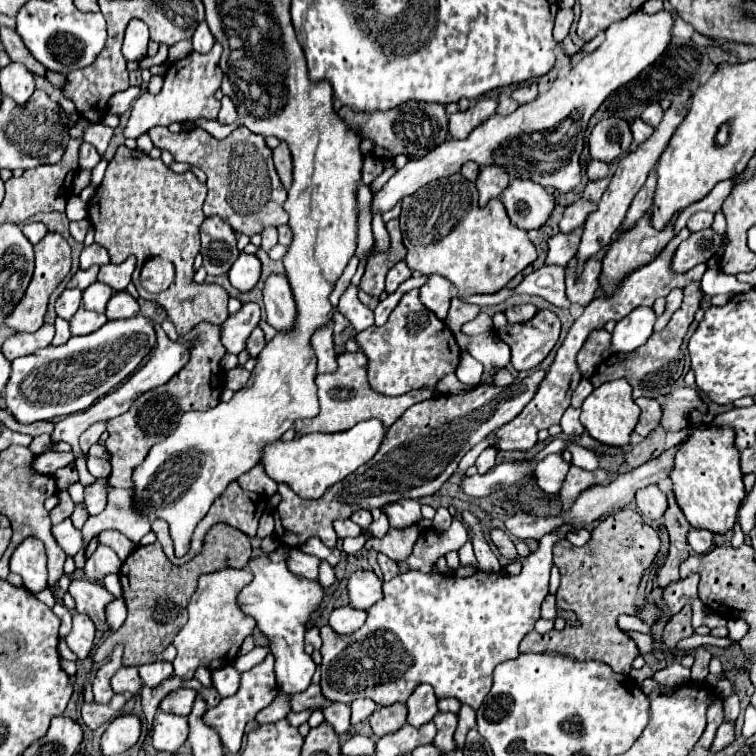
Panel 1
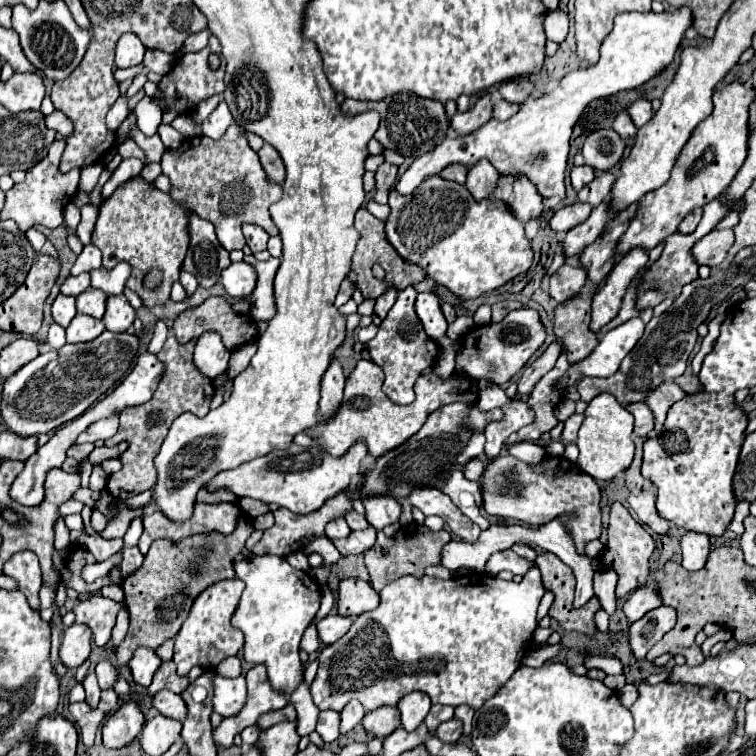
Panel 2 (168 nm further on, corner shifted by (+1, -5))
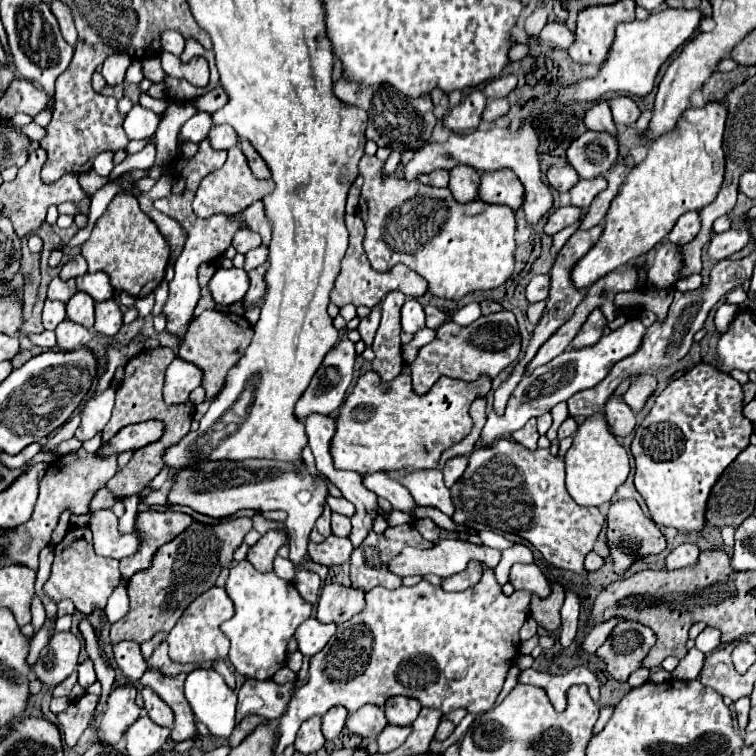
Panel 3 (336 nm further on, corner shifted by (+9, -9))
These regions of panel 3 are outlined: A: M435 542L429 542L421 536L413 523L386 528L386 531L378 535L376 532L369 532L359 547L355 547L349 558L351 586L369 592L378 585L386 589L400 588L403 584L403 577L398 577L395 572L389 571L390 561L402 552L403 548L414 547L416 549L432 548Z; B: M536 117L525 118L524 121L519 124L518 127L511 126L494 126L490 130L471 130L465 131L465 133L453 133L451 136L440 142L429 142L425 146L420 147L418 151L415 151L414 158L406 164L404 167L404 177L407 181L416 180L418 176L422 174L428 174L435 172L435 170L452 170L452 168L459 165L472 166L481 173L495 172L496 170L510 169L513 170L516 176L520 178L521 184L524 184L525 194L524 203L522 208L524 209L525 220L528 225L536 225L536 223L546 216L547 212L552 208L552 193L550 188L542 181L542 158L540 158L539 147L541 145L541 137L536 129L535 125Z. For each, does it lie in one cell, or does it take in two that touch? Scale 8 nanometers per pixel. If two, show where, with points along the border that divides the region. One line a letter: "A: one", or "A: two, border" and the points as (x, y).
A: one
B: one

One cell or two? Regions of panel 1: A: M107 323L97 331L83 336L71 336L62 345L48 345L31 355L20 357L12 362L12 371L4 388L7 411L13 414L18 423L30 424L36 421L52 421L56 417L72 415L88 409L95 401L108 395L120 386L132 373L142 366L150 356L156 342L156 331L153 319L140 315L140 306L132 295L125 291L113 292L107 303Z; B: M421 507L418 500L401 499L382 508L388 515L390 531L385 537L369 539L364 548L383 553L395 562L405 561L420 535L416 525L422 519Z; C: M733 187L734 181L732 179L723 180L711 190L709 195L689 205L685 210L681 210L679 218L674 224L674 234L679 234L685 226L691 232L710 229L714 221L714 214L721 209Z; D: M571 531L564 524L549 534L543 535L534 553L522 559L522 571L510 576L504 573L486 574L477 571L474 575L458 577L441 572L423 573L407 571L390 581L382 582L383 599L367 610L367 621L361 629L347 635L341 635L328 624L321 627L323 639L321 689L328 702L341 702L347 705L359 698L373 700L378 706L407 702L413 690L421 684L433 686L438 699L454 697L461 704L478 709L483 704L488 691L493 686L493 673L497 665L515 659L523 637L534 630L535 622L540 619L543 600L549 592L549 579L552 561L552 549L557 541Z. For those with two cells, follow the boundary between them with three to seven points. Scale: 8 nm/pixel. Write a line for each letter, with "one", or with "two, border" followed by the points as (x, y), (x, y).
A: two, border (139, 314), (129, 318), (107, 320)
B: two, border (415, 526), (412, 525), (403, 530), (390, 528)
C: two, border (713, 214), (709, 211), (699, 210), (686, 222), (687, 225)
D: one

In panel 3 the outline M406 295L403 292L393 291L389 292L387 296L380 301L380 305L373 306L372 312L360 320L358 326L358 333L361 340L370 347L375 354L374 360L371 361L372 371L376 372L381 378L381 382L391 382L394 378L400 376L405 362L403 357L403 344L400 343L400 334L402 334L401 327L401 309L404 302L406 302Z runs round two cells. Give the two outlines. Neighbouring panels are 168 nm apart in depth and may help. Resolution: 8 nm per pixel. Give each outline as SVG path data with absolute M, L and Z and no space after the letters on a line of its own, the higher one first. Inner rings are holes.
M393 291L380 301L381 322L371 344L375 354L371 367L381 382L391 382L400 376L407 364L403 357L403 344L400 343L403 331L401 309L406 299L403 292Z
M376 305L373 306L371 310L372 312L370 312L366 318L360 320L360 324L357 328L361 340L366 343L367 347L371 346L374 335L376 335L379 324L381 322L381 307Z

